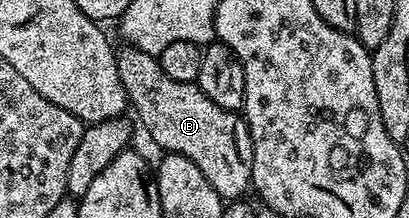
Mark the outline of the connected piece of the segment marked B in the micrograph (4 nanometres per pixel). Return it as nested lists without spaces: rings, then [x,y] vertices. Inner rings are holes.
[[[124,46],[121,49],[116,52],[118,78],[122,78],[122,86],[128,95],[131,111],[133,113],[136,111],[140,115],[140,120],[144,123],[149,138],[158,147],[165,148],[163,150],[165,153],[190,158],[190,162],[194,162],[194,166],[202,170],[206,182],[214,186],[221,200],[239,201],[243,197],[240,195],[246,190],[249,191],[252,183],[252,159],[254,158],[252,135],[243,115],[240,112],[231,112],[218,106],[218,102],[210,102],[210,98],[206,98],[206,94],[202,94],[202,90],[195,83],[174,82],[174,78],[166,78],[157,57],[131,46]]]

